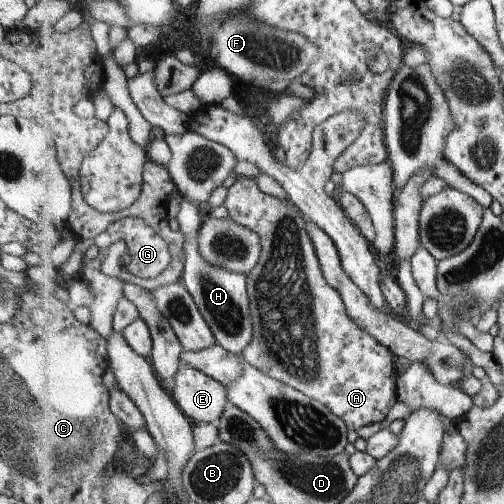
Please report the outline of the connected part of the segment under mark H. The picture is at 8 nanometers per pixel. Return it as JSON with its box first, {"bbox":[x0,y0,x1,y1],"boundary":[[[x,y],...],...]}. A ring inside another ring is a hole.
{"bbox":[177,197,254,356],"boundary":[[[183,197],[182,209],[177,219],[185,238],[185,266],[182,281],[192,293],[205,320],[212,326],[217,344],[239,356],[247,350],[249,343],[252,343],[254,333],[248,295],[248,275],[218,267],[205,260],[200,249],[200,232],[204,222],[199,214],[197,202]]]}

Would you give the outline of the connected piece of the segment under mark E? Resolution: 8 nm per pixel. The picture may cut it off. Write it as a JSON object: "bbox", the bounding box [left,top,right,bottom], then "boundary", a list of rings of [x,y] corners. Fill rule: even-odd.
{"bbox":[171,363,230,423],"boundary":[[[181,363],[171,392],[193,423],[219,420],[230,400],[224,384],[187,363]]]}

